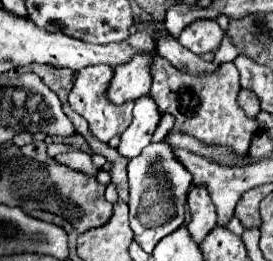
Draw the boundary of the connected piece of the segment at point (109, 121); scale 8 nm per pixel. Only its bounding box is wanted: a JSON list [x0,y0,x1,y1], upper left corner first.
[68,64,134,142]

